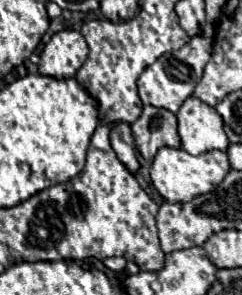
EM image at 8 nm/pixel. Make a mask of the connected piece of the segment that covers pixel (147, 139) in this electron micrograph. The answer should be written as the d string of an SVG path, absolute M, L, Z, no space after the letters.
M146 105L138 121L132 123L132 137L136 149L144 159L152 159L160 147L180 147L180 137L176 131L176 115Z

